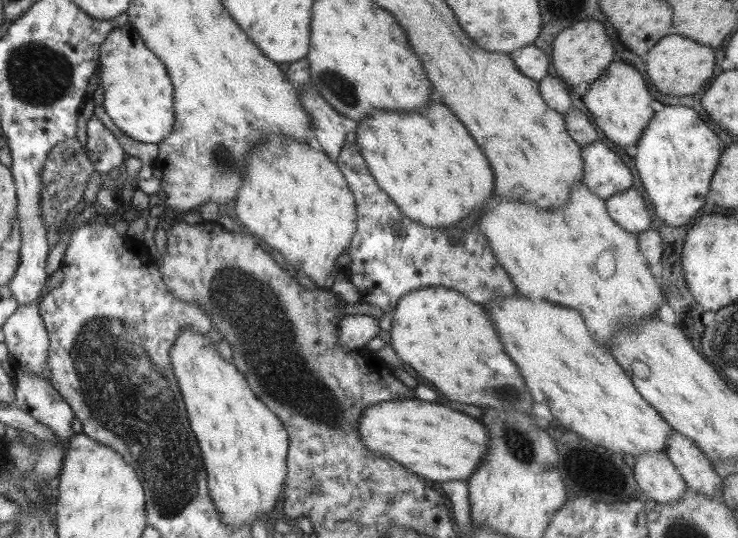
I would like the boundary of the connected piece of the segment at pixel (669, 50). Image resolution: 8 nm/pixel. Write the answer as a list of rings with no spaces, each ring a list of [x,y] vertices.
[[[665,36],[661,38],[649,52],[645,60],[645,74],[649,82],[661,92],[669,96],[689,96],[697,92],[713,74],[713,50],[707,46],[699,46],[693,40],[687,40],[683,36]]]

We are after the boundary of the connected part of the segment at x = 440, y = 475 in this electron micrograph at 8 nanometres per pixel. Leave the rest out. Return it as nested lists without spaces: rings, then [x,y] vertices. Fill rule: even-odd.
[[[403,399],[367,406],[359,416],[361,443],[379,457],[389,457],[432,485],[447,480],[466,481],[487,452],[483,424],[460,411],[421,400]]]

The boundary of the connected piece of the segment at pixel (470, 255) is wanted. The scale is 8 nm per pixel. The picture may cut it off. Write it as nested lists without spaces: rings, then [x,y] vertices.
[[[344,141],[339,151],[340,154],[335,164],[342,172],[349,191],[353,195],[353,201],[355,201],[355,233],[349,240],[349,246],[345,248],[345,253],[350,257],[350,263],[343,269],[351,284],[357,289],[360,302],[373,304],[391,316],[399,297],[420,287],[449,288],[461,292],[465,298],[469,298],[481,306],[489,304],[493,298],[499,298],[499,296],[509,298],[515,294],[516,288],[509,280],[509,275],[505,274],[505,269],[501,268],[495,259],[495,255],[487,245],[487,239],[483,237],[478,226],[472,225],[471,228],[463,230],[455,242],[449,242],[444,231],[446,228],[428,228],[401,214],[393,201],[373,180],[355,144],[352,145]]]

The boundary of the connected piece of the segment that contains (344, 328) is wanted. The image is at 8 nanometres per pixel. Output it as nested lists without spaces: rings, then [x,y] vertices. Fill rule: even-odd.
[[[344,315],[337,324],[337,343],[347,349],[360,349],[368,340],[377,336],[379,323],[376,318],[358,315]]]

